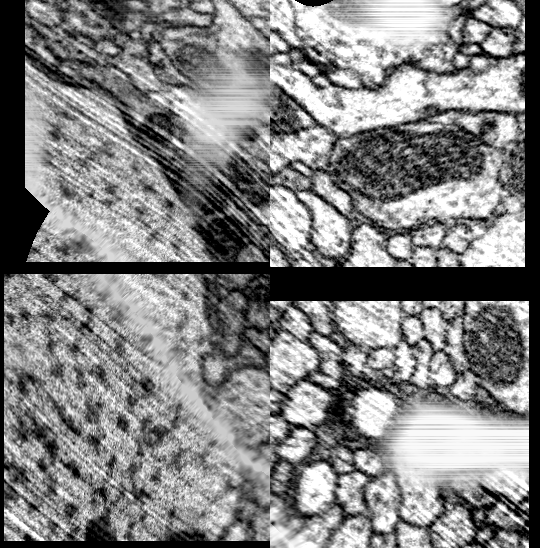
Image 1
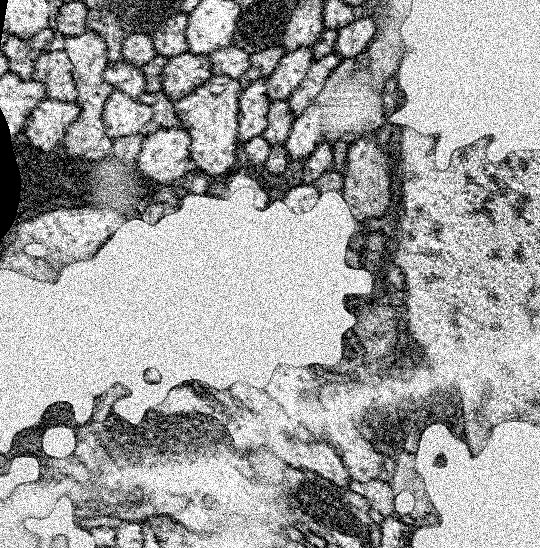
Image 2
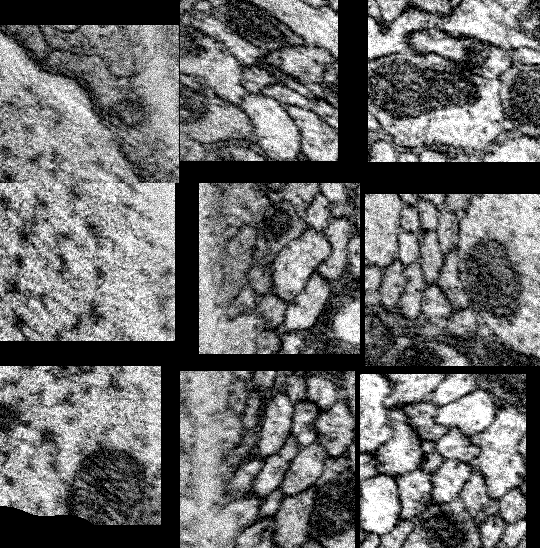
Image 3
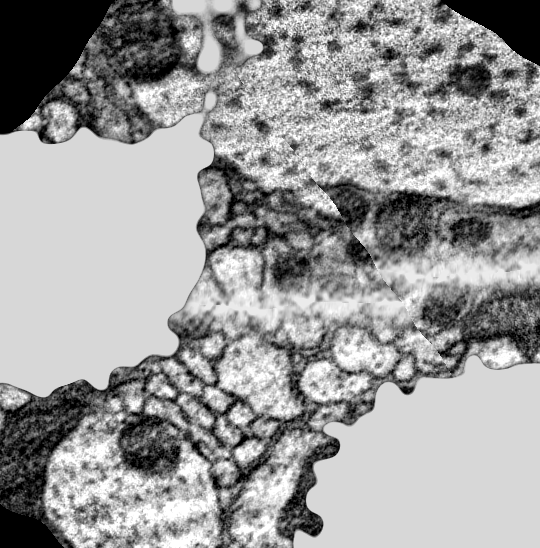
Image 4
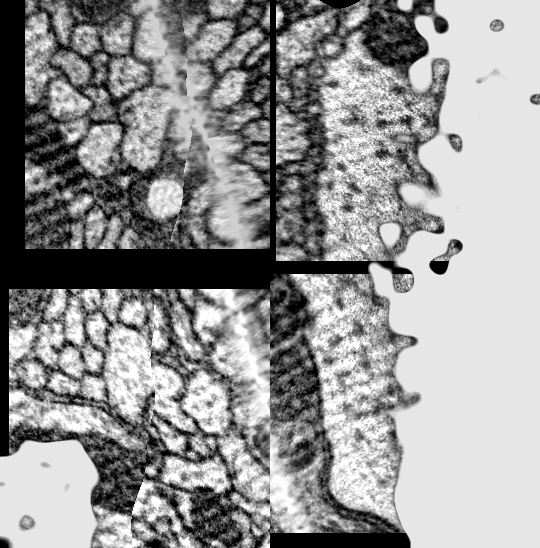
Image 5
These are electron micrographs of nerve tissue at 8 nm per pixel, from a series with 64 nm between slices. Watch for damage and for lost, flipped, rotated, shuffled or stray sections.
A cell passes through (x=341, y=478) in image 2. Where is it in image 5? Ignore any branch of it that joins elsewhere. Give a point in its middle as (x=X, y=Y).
(x=184, y=473)

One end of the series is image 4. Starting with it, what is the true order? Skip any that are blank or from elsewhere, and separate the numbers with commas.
4, 3, 1, 5, 2

